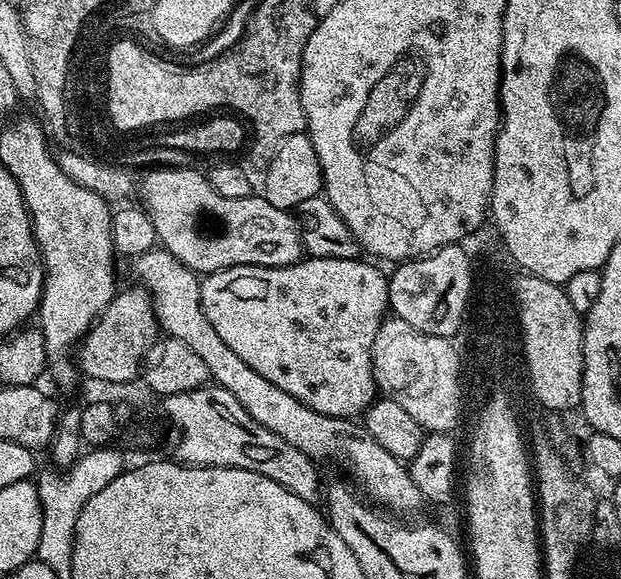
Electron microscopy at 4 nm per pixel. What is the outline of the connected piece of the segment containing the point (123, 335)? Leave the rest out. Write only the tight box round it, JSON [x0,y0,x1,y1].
[78,286,158,382]

